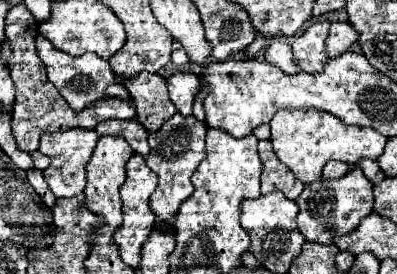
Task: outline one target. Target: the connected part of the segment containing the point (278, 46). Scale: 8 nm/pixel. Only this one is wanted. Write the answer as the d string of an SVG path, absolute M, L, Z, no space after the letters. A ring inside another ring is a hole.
M272 39L268 43L268 47L264 49L264 57L268 63L272 65L278 65L284 73L298 73L294 61L292 61L292 51L290 51L290 45L284 43L284 41L278 41L278 39Z

